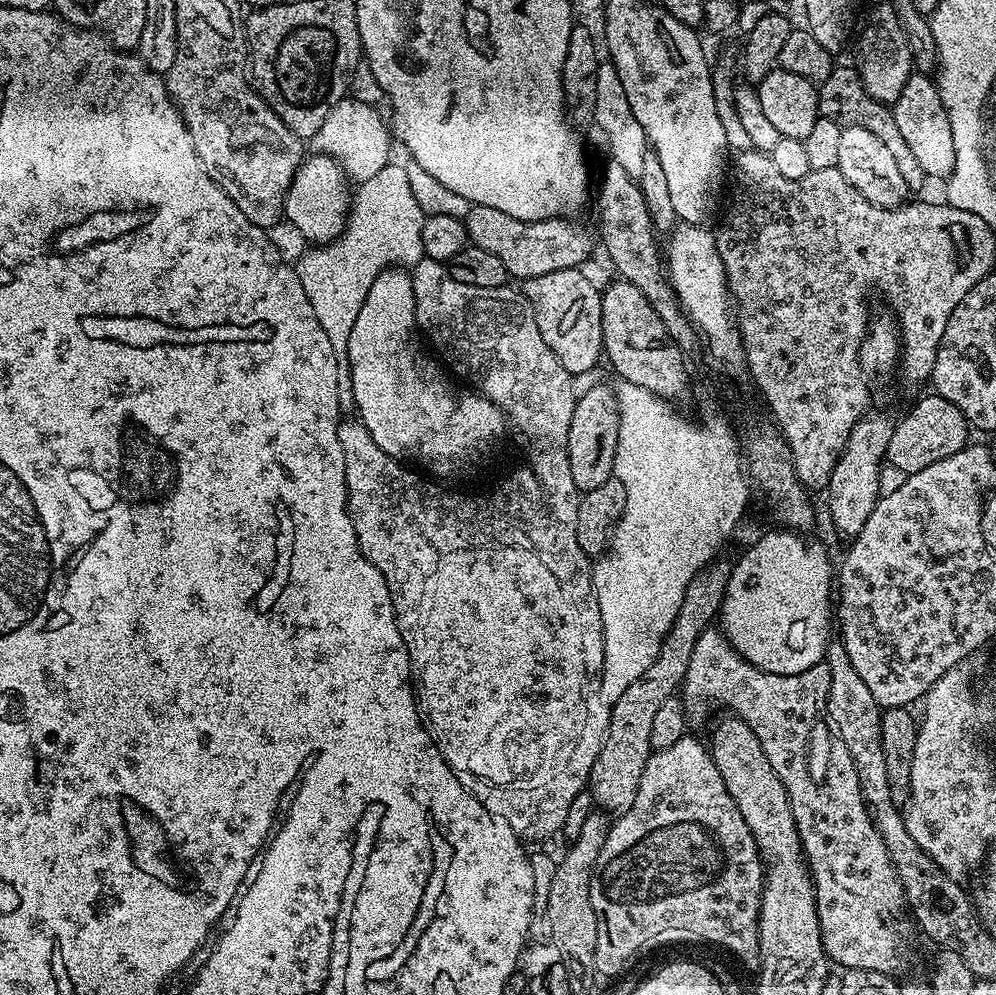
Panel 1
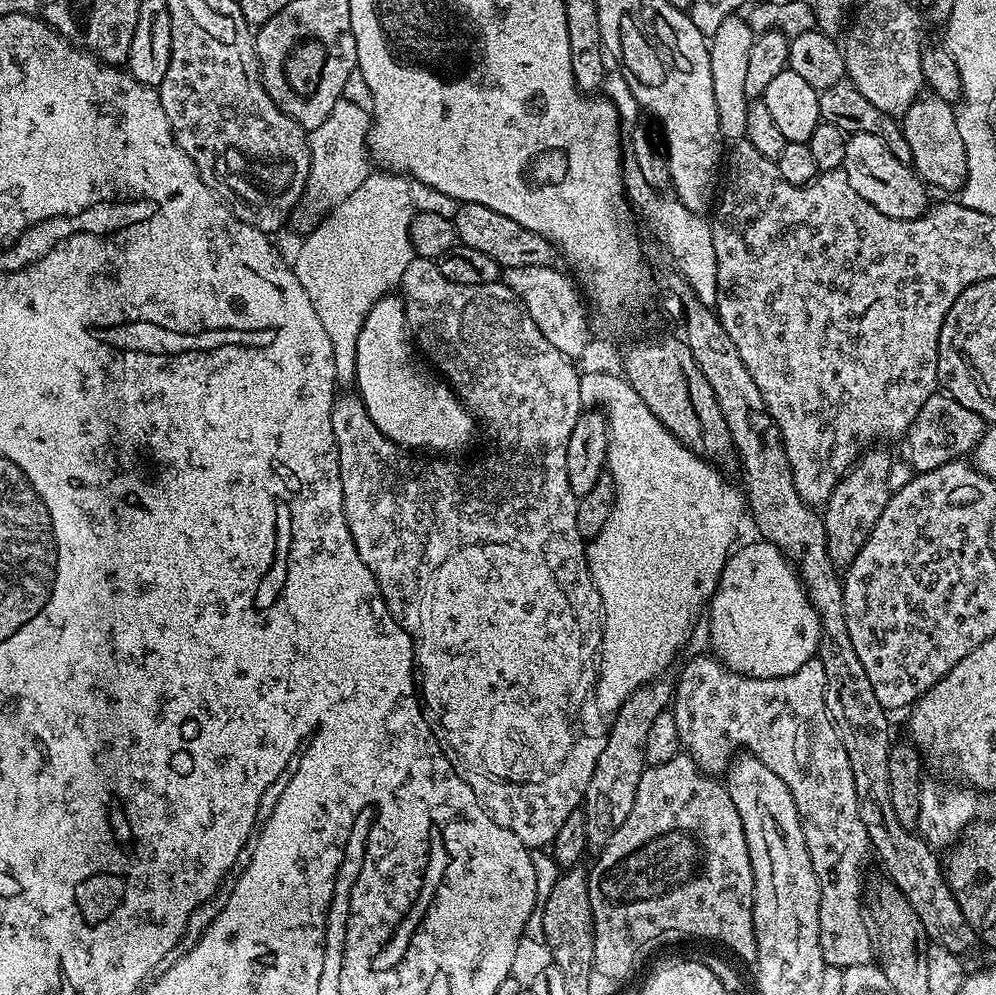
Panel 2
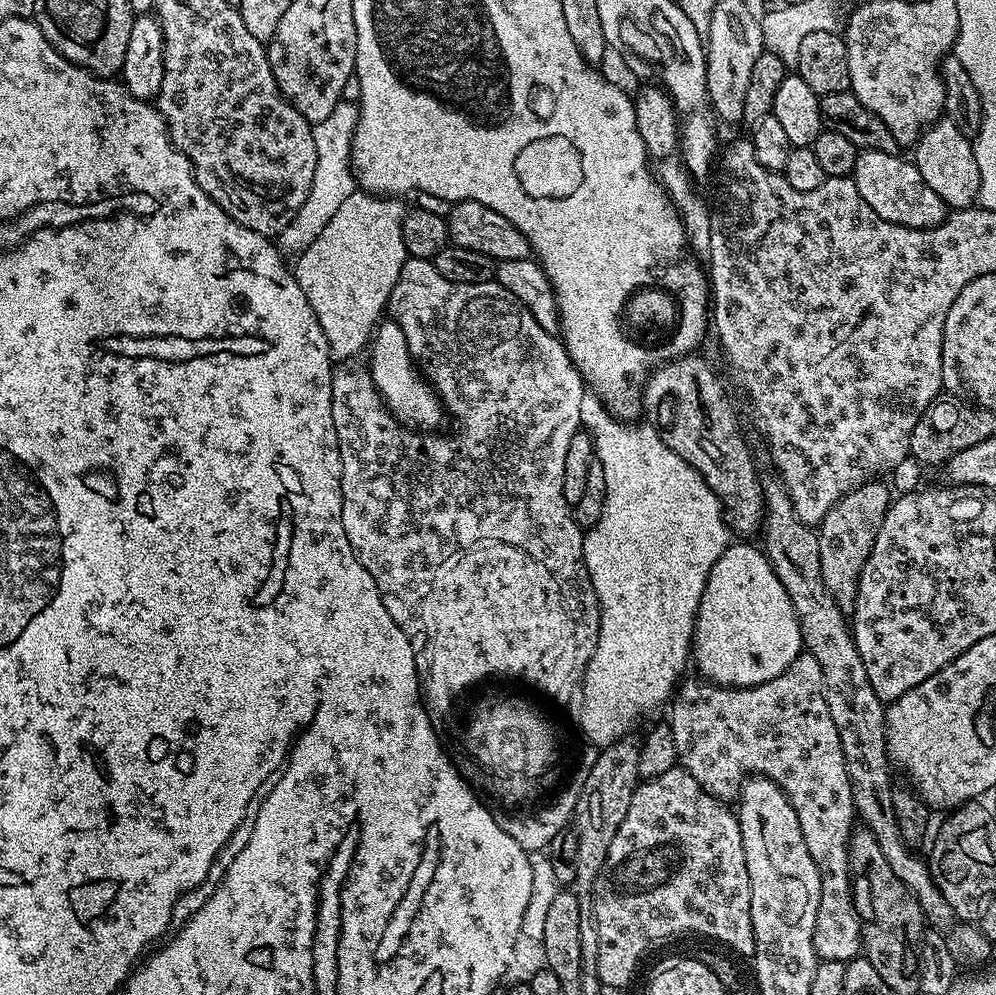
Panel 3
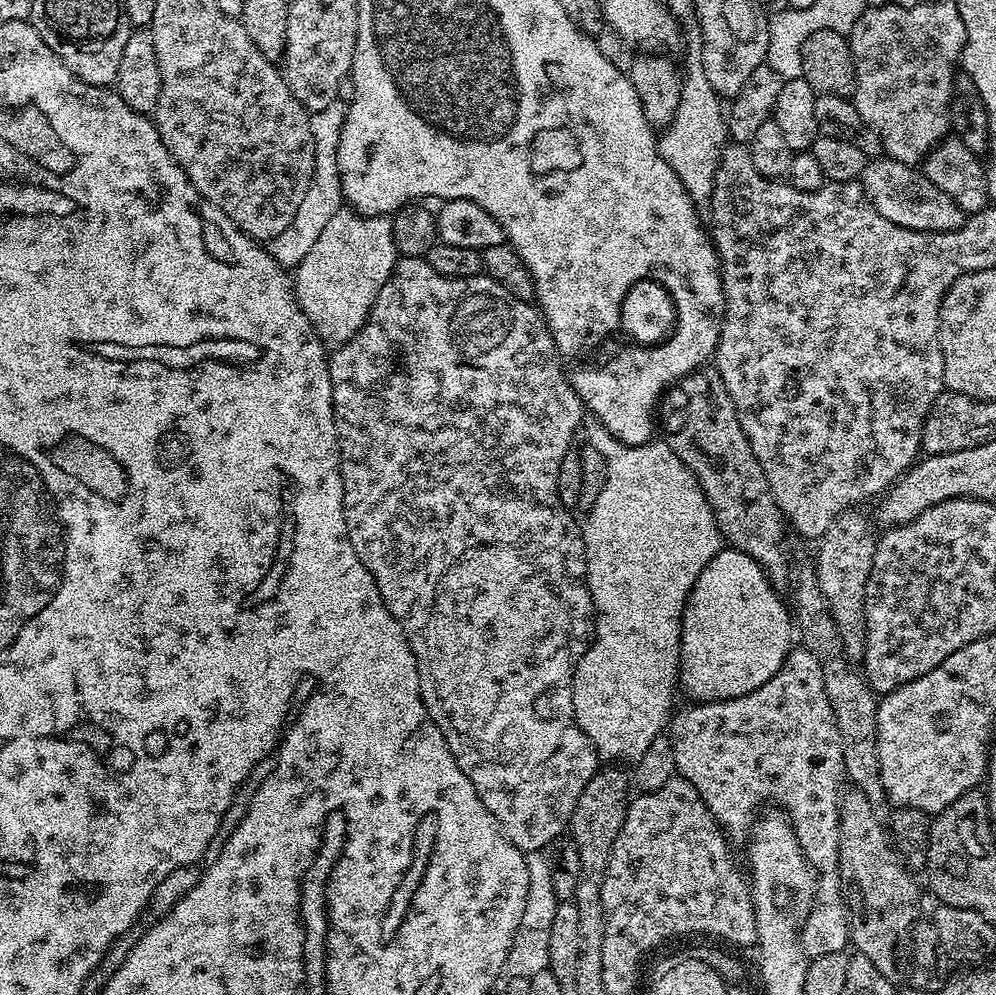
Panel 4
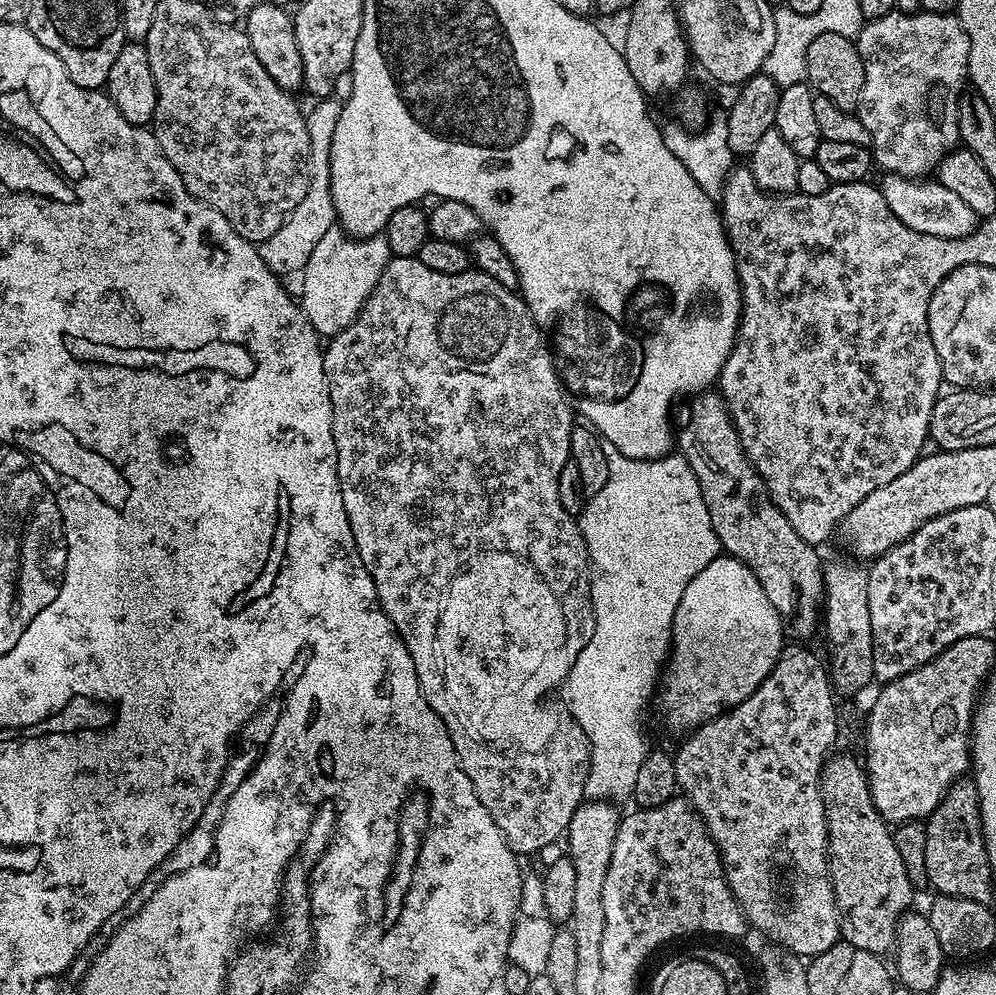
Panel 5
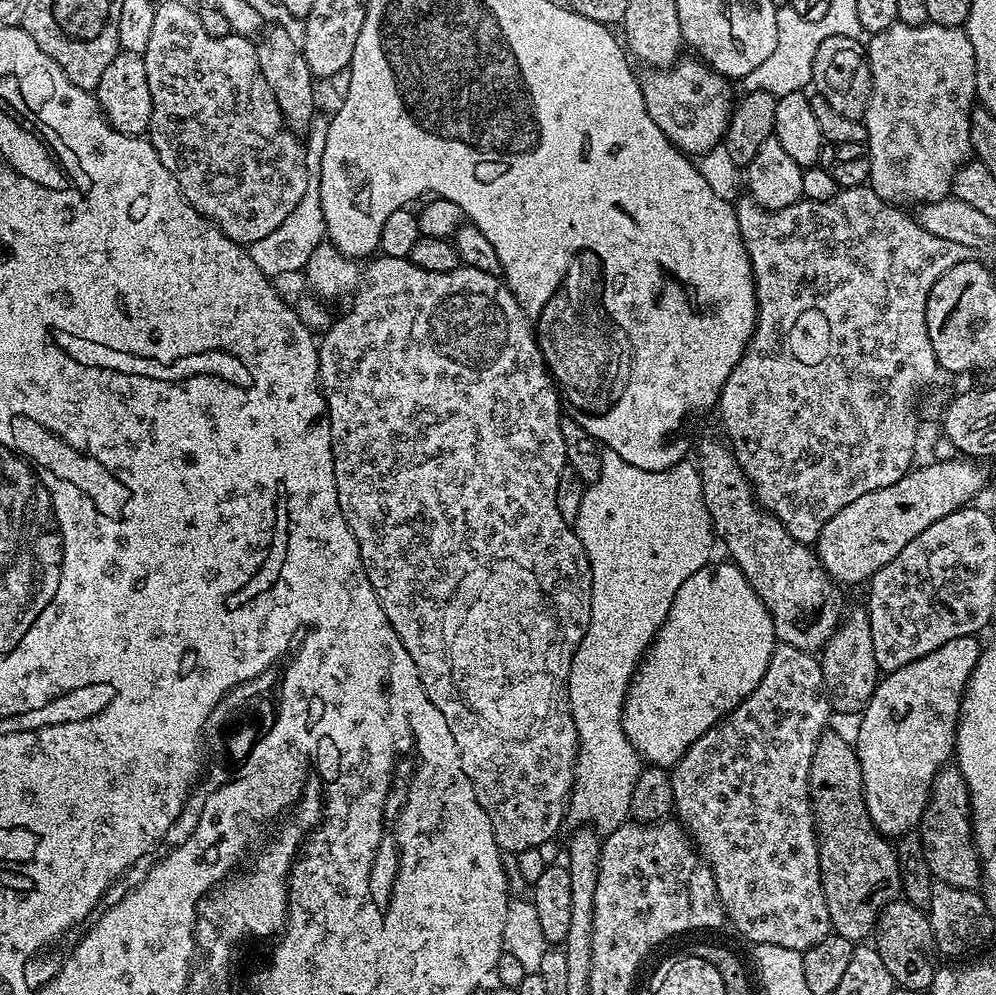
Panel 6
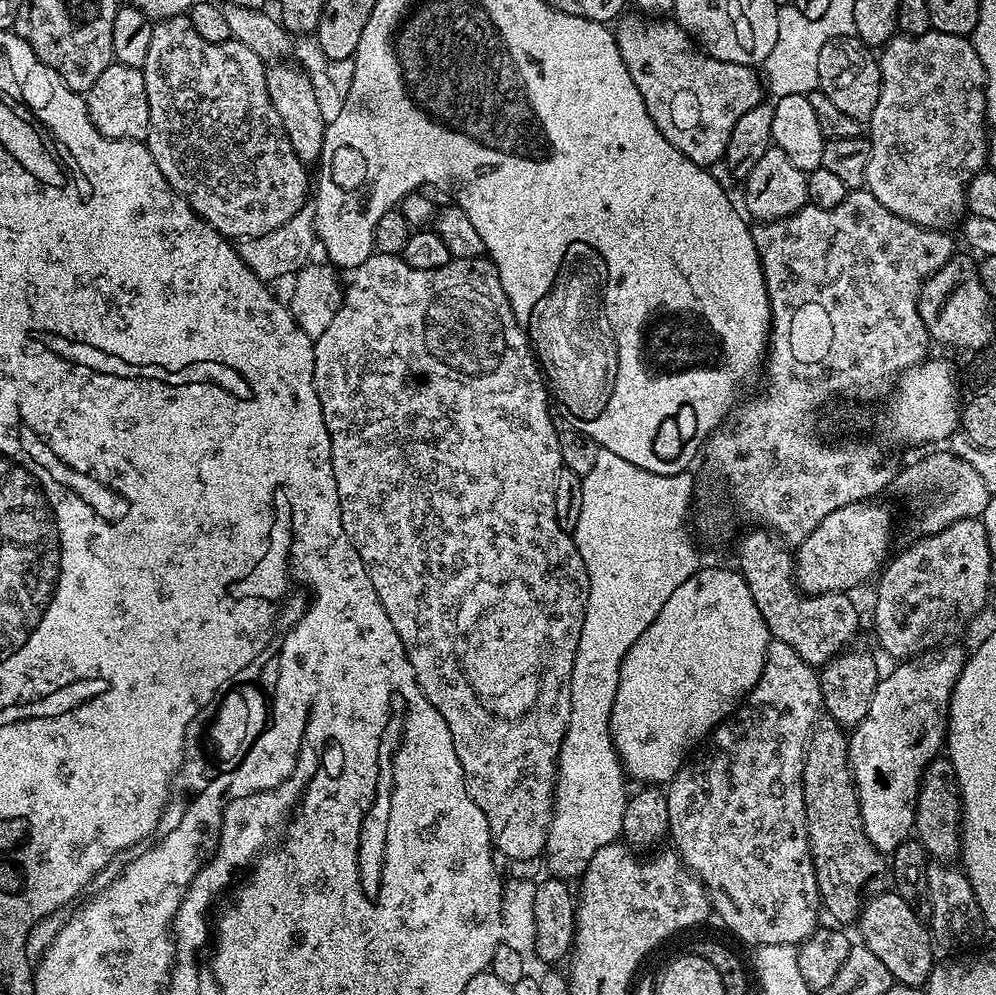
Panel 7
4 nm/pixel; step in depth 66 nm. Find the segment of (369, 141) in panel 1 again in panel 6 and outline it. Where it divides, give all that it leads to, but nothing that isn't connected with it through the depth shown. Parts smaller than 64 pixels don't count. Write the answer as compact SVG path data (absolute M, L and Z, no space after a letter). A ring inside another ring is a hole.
M318 114L313 120L310 130L303 141L304 157L306 158L306 174L308 175L308 185L306 194L302 194L302 202L290 210L286 217L286 222L278 226L266 238L258 238L258 242L247 245L250 258L254 258L254 266L262 270L270 278L276 276L288 276L291 272L307 269L310 254L318 250L320 244L326 240L326 218L322 214L322 190L320 189L320 175L322 174L322 150L326 150L326 134L328 133L329 117Z

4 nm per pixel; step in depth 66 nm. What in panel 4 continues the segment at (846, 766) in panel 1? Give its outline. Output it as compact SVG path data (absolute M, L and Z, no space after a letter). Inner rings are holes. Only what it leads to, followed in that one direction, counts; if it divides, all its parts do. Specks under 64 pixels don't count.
M802 646L793 647L784 660L782 671L774 674L770 682L758 686L758 690L723 701L719 706L712 702L688 702L685 705L685 708L677 707L670 720L670 739L677 773L690 782L694 790L698 790L710 814L714 814L733 841L743 841L749 835L758 813L765 806L772 805L783 811L796 832L802 854L816 873L816 897L800 931L800 945L810 958L845 951L850 944L850 915L844 886L840 882L838 834L842 795L840 783L845 783L846 777L842 738L838 734L838 722L834 718L830 698L826 698L818 658Z

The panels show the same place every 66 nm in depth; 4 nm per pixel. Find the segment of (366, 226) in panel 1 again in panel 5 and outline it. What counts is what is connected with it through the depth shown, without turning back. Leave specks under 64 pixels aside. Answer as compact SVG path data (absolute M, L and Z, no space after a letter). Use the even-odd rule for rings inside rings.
M339 226L326 230L299 277L298 303L317 336L337 336L339 332L346 330L346 326L356 321L366 298L370 298L378 278L382 278L382 270L386 270L392 257L392 251L383 234L350 238Z

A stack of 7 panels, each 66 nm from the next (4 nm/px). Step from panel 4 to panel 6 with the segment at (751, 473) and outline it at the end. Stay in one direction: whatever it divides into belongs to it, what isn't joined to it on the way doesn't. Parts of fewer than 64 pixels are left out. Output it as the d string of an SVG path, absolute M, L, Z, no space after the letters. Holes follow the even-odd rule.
M704 436L700 440L700 445L695 445L694 463L700 470L700 477L702 478L702 498L706 502L706 510L712 519L713 533L724 543L724 548L729 552L731 563L735 564L737 568L742 570L742 574L746 578L746 582L750 582L750 586L754 590L754 594L758 594L758 598L762 598L762 606L766 606L766 610L770 614L770 618L774 622L774 630L776 631L776 638L779 643L789 644L790 646L798 646L798 650L806 650L813 654L819 653L823 646L834 634L834 630L842 622L842 617L846 611L846 603L840 597L841 589L837 587L831 576L825 572L824 567L820 565L820 560L816 556L815 551L809 545L798 542L790 534L790 530L786 530L786 526L782 526L782 522L776 517L775 512L763 507L759 500L756 499L756 494L752 486L751 480L746 478L746 474L740 468L740 463L736 461L736 453L732 451L731 447L723 439L715 440L712 436Z

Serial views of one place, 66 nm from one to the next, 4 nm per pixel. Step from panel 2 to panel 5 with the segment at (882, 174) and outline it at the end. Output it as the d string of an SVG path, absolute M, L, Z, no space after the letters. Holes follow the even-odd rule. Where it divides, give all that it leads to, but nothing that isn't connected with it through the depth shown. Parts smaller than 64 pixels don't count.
M885 175L884 181L879 181L878 187L886 206L894 210L894 218L910 230L918 230L922 234L934 234L934 238L966 238L976 229L978 218L958 194L946 190L935 179L921 178L911 180L905 176Z

